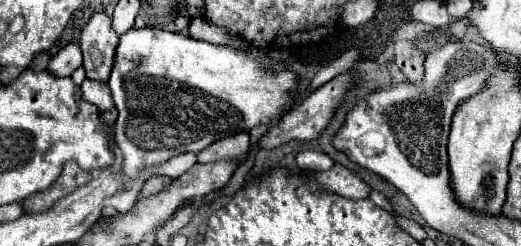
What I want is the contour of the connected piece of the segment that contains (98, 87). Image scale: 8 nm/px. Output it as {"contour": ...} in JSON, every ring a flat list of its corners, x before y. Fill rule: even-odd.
{"contour":[[86,78,80,86,82,90,82,98,91,104,96,104,100,108,101,112,112,111,115,112,117,117,117,110,114,102,112,102,112,96,110,96,110,88,107,83,90,80]]}

